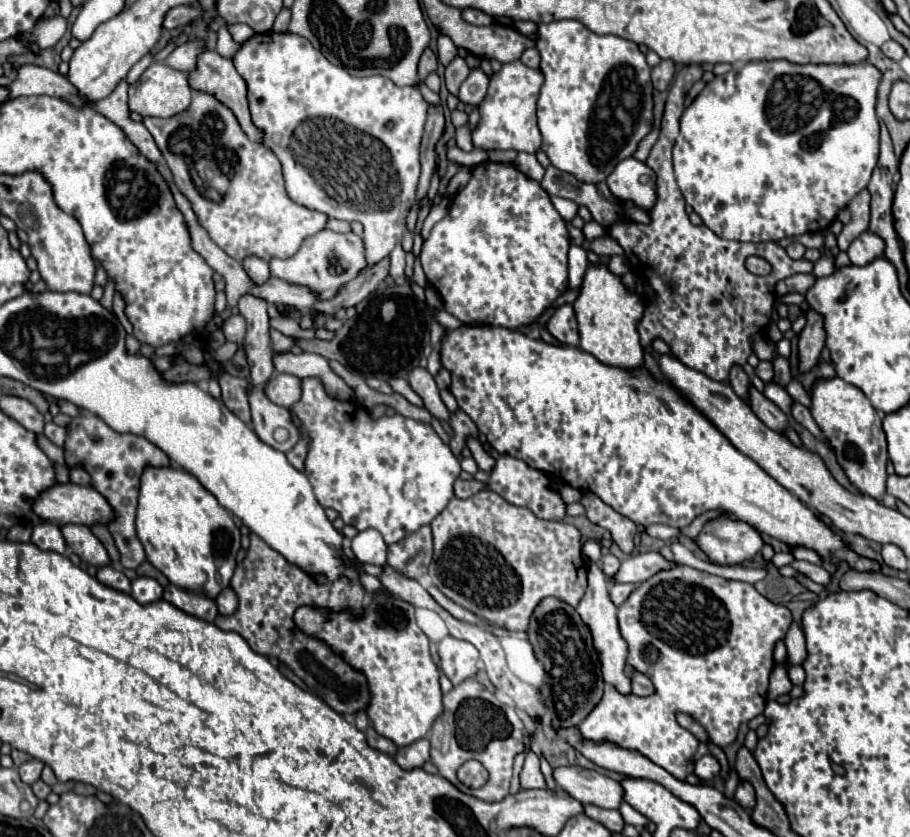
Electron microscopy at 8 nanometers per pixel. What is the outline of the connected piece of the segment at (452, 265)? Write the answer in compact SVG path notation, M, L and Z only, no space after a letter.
M482 163L476 165L472 169L472 179L468 181L468 185L452 199L450 211L448 215L438 221L432 231L430 237L424 241L422 245L422 253L420 253L420 263L422 269L426 273L428 283L440 293L444 309L454 315L456 319L460 319L462 323L488 323L488 325L498 325L498 327L510 327L510 329L522 329L526 325L534 325L538 321L538 317L568 289L568 247L570 247L570 235L566 229L564 219L558 215L558 211L554 209L554 205L550 203L550 195L540 187L540 183L528 179L524 173L520 173L514 165L508 163Z

